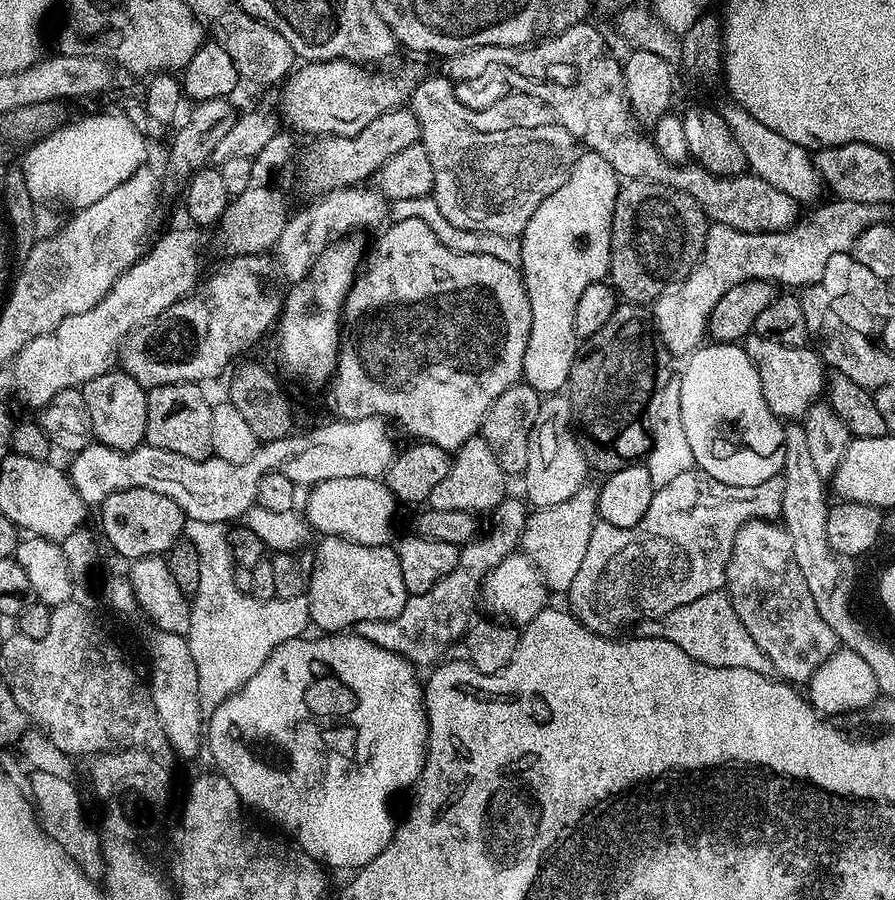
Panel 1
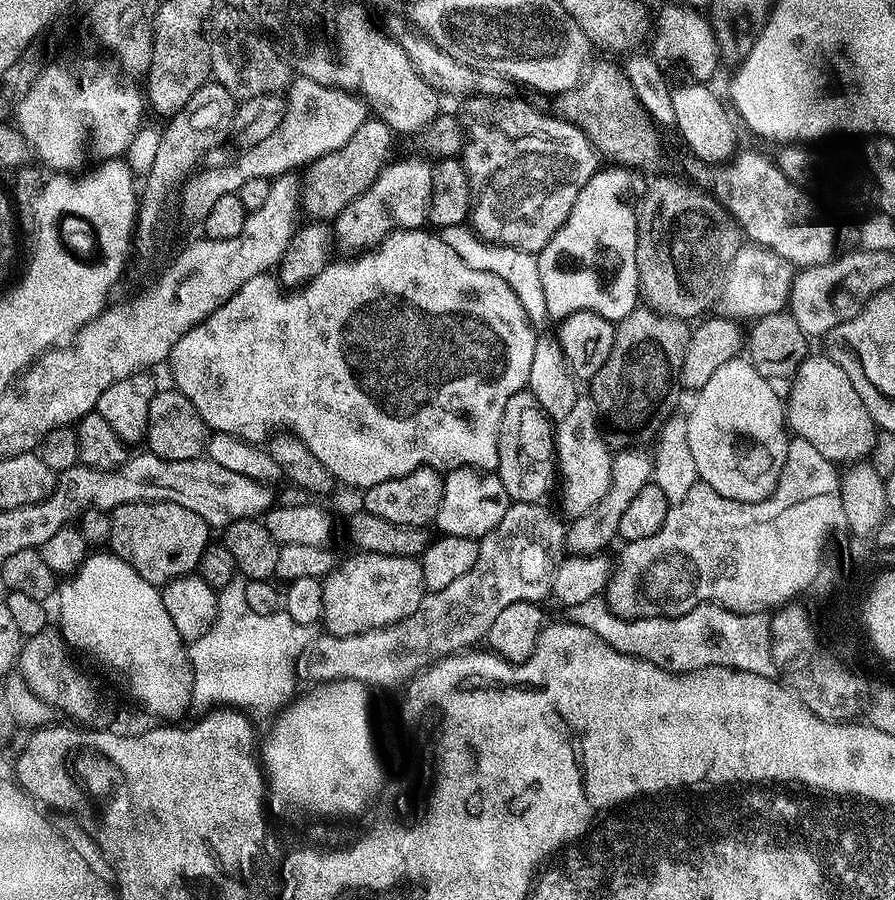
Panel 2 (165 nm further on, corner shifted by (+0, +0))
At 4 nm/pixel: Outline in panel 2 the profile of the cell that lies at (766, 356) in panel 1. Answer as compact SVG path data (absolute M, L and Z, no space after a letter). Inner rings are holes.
M807 356L798 366L796 375L791 377L790 384L792 389L789 390L788 396L786 392L786 424L799 439L810 442L810 446L818 449L818 454L833 462L860 462L871 453L878 435L877 421L872 419L872 413L860 397L860 391L850 382L846 370L834 363L831 356Z

